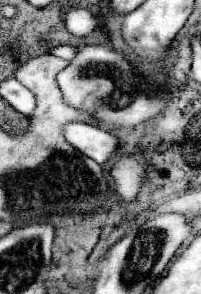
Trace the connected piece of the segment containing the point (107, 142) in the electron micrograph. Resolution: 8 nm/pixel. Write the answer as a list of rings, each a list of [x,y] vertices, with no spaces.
[[[84,122],[66,124],[64,136],[74,148],[78,148],[84,156],[90,156],[98,164],[104,164],[112,156],[118,144],[116,136],[92,124],[84,124]]]

